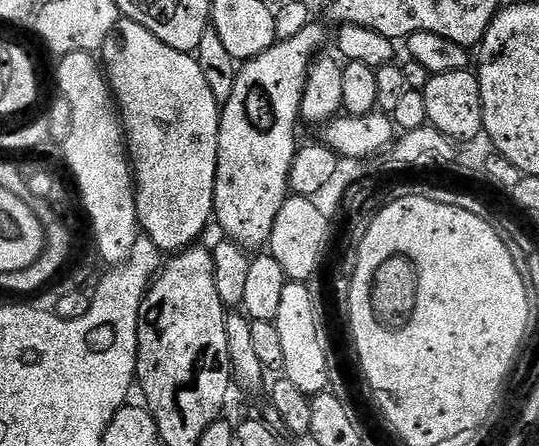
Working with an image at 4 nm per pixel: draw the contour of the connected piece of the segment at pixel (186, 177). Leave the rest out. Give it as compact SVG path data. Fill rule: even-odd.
M122 18L117 27L106 37L105 46L99 51L100 58L103 60L103 70L108 78L109 85L113 89L113 98L119 108L119 114L121 116L121 122L123 124L123 130L127 136L127 154L131 160L131 166L133 169L133 178L135 180L135 190L137 193L137 221L140 227L140 230L152 240L156 247L160 248L163 253L177 253L180 252L186 247L192 246L198 239L199 235L203 234L205 231L205 226L208 223L211 223L211 220L214 218L215 212L213 209L213 198L215 197L215 177L217 176L217 154L219 153L219 125L221 124L221 107L215 101L215 97L211 93L211 88L207 86L207 81L203 77L203 69L199 69L196 58L192 54L176 51L171 49L167 45L163 45L163 41L159 41L159 37L155 37L147 29L143 29L143 25L139 25L135 21L130 19Z

